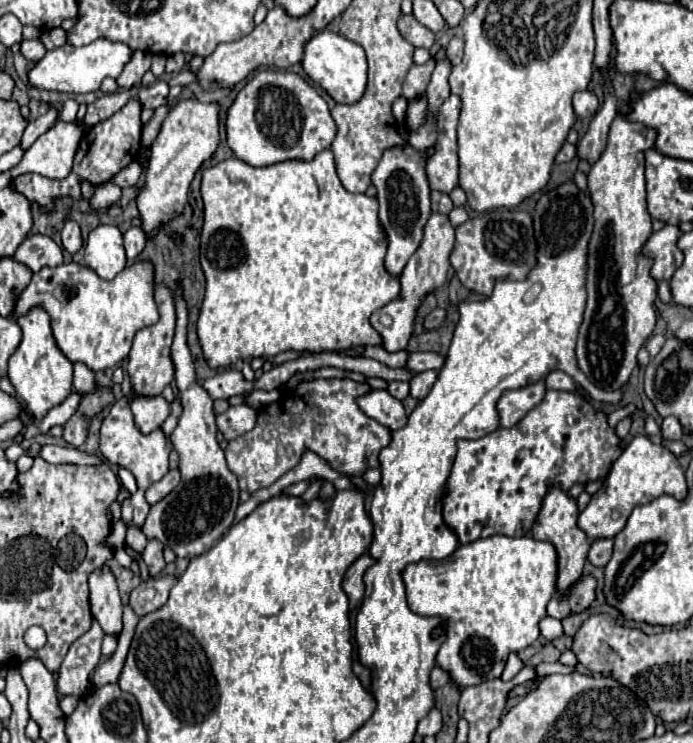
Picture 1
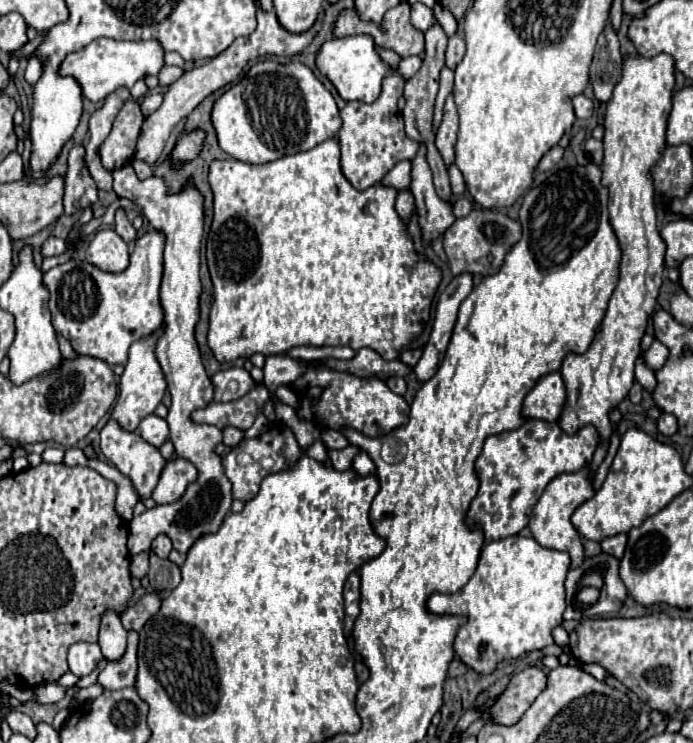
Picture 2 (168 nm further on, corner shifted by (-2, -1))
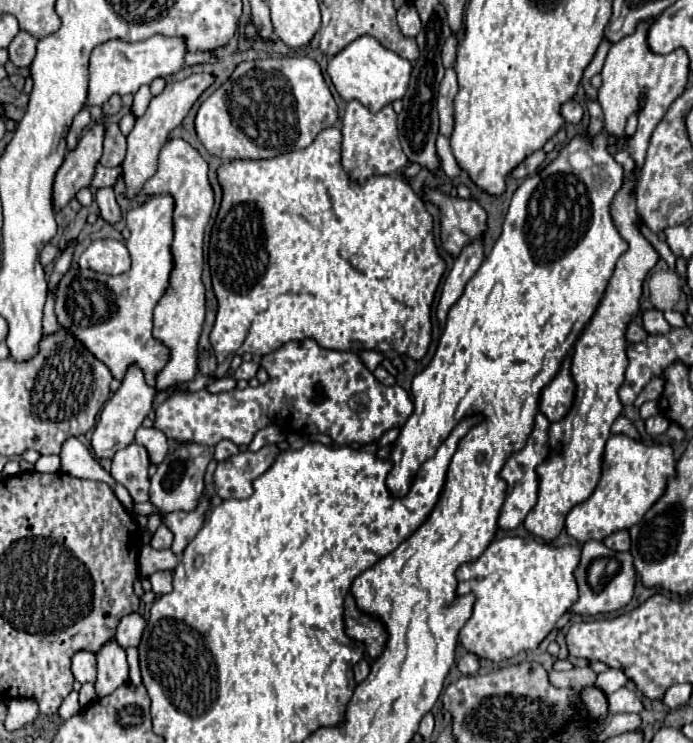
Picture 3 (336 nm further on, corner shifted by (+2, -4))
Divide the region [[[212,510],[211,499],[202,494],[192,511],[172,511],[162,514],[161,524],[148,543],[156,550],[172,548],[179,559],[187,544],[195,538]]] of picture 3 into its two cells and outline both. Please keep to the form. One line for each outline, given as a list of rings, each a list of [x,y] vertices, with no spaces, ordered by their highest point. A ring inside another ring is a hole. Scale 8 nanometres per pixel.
[[[202,494],[192,511],[172,511],[162,514],[161,524],[173,532],[172,550],[179,559],[187,544],[195,538],[212,510],[211,499]]]
[[[159,525],[157,531],[151,538],[151,542],[148,543],[156,550],[172,548],[172,541],[174,539],[173,532],[169,530],[165,525]]]

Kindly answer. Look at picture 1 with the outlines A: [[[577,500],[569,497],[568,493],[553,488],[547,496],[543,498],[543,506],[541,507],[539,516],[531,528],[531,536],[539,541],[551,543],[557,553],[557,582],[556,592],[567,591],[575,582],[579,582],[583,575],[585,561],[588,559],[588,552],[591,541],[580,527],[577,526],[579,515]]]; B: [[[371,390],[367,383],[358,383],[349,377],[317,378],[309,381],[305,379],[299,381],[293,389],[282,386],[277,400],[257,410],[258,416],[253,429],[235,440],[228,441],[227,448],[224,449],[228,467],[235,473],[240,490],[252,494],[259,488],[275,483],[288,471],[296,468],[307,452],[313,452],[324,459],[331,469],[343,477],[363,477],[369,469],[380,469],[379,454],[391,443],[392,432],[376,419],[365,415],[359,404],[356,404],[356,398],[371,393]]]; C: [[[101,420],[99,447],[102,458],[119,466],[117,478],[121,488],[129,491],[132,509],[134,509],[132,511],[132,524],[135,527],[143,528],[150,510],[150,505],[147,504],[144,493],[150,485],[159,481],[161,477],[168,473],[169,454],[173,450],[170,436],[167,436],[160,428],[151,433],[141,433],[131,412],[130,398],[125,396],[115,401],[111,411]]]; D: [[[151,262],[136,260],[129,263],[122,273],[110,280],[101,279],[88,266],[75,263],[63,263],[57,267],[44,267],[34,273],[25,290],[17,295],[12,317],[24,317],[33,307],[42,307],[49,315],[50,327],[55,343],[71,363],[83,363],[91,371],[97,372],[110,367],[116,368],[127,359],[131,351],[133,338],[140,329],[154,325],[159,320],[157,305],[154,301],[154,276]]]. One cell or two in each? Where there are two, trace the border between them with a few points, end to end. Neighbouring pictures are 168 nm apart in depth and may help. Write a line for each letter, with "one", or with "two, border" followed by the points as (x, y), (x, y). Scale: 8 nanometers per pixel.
A: one
B: one
C: two, border (119, 466), (125, 467), (134, 477), (136, 489), (130, 494)
D: one

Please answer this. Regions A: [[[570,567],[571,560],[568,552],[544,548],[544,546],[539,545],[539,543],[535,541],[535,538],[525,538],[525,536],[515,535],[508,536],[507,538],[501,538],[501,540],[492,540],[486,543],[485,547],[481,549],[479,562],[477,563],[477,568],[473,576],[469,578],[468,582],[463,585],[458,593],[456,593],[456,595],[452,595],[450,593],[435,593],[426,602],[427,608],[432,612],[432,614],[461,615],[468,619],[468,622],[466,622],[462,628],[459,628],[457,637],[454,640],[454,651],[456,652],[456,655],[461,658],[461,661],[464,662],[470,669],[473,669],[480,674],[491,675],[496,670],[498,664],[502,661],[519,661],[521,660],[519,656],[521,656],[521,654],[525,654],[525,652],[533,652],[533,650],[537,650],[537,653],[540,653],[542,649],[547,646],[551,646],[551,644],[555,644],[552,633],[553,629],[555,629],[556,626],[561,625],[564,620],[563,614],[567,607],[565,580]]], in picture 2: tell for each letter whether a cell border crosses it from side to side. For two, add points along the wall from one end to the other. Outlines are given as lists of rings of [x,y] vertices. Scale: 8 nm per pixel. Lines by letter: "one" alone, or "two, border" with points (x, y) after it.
A: one

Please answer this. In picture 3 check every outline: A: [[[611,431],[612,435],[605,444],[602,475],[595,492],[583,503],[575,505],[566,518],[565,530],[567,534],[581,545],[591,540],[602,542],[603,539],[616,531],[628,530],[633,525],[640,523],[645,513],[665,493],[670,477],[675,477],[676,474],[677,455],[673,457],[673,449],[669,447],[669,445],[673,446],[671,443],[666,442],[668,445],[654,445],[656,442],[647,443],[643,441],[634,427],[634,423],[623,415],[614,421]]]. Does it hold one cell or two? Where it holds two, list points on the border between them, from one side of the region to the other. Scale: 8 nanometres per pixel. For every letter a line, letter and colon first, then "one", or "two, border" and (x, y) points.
A: two, border (612, 434), (623, 433), (640, 439)

